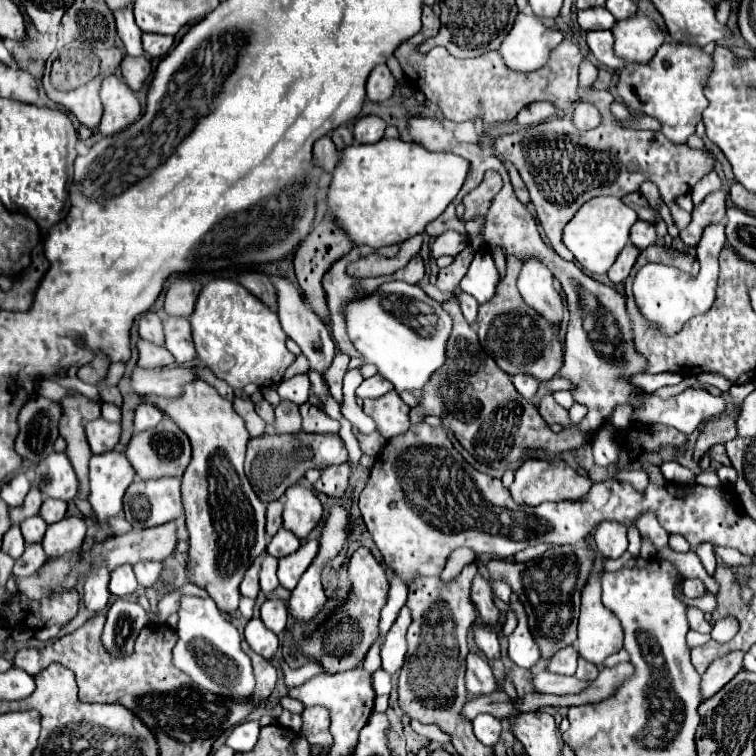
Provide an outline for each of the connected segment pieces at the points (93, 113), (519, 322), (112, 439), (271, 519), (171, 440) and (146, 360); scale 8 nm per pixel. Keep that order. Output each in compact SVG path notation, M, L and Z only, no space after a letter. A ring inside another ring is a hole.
M97 75L95 79L91 79L87 85L73 89L73 91L57 91L51 83L49 77L43 79L43 87L47 91L47 95L59 103L65 105L67 111L71 111L85 127L97 127L103 115L103 105L99 101L99 87L101 87L101 75Z
M515 256L506 257L505 279L497 285L497 293L491 301L479 307L477 333L481 347L493 361L509 375L527 373L539 381L549 381L557 375L563 363L563 351L559 343L559 329L551 327L537 311L529 309L517 288L522 262Z
M103 417L91 421L87 427L87 441L91 445L91 451L95 455L99 453L107 453L111 449L115 449L115 445L119 443L119 435L121 435L121 425L119 423L109 423Z
M279 499L271 501L267 505L267 535L269 537L273 537L279 531L279 527L281 527L281 513L283 513L283 505L281 505Z
M163 419L157 427L143 433L135 433L125 449L127 459L141 479L161 479L161 477L181 477L191 461L191 447L187 435L171 421Z
M145 339L137 343L137 349L139 349L139 367L143 369L161 369L175 363L173 355L165 347L157 347Z

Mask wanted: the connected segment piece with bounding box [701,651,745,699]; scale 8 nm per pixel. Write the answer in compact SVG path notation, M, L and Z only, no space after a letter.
M731 651L709 665L701 681L703 699L709 699L711 695L715 695L723 685L727 685L743 669L743 655L745 653L741 651Z

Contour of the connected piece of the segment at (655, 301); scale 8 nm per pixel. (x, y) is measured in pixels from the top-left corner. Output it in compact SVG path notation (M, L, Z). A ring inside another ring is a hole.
M711 223L705 227L701 243L697 245L697 259L701 263L701 271L697 277L691 277L677 268L670 268L663 263L647 263L639 269L635 281L633 281L633 295L637 301L637 307L641 315L651 321L663 335L679 333L685 321L689 321L695 315L705 313L713 301L715 301L715 289L717 289L717 277L719 277L719 253L725 245L725 223Z

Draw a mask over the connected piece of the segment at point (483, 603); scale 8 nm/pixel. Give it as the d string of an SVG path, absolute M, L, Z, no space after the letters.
M479 573L475 575L473 585L471 585L471 599L473 599L483 623L495 627L499 623L499 619L501 619L501 611L497 609L497 605L493 601L489 581L483 575L479 575Z

